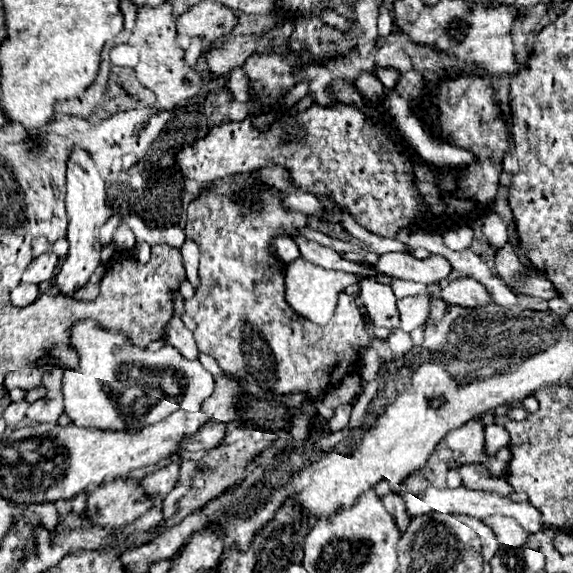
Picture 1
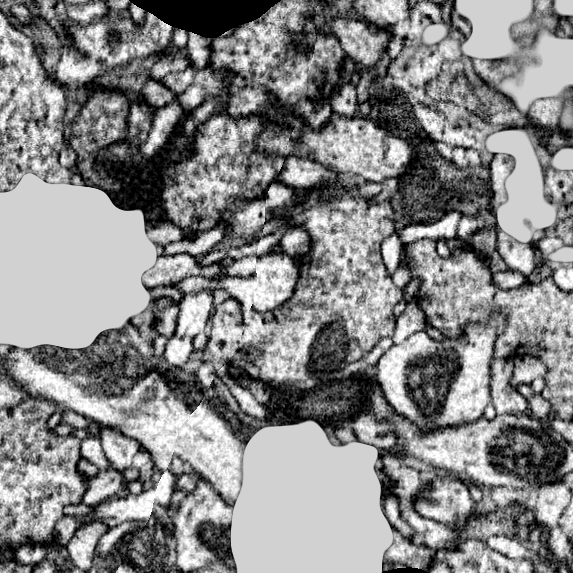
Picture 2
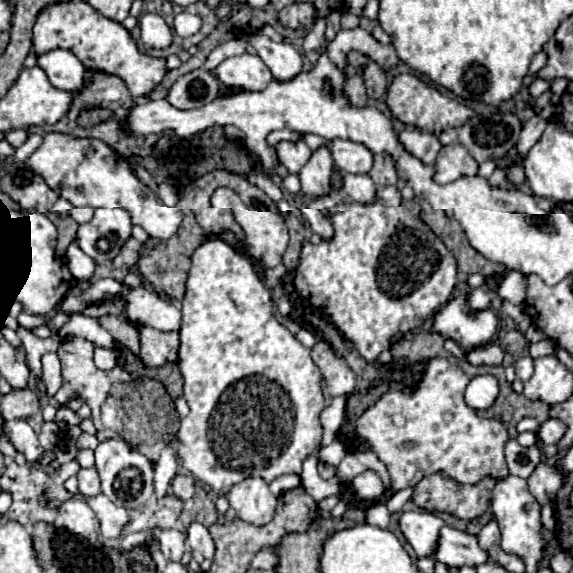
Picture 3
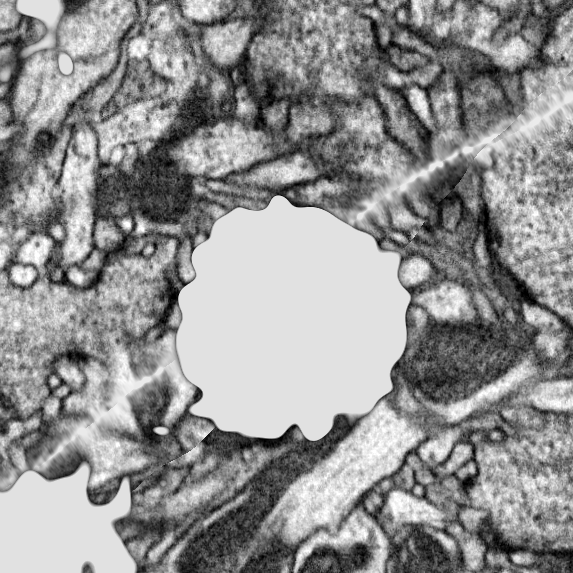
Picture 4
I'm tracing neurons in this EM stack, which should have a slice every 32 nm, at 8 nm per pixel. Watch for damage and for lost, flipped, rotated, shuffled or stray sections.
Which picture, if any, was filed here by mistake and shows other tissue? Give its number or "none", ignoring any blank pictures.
3

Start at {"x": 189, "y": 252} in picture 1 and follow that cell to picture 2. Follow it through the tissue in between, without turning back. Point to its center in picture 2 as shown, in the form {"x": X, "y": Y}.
{"x": 392, "y": 248}

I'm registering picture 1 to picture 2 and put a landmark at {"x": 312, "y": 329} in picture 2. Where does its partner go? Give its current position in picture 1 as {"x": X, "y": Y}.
{"x": 276, "y": 342}

